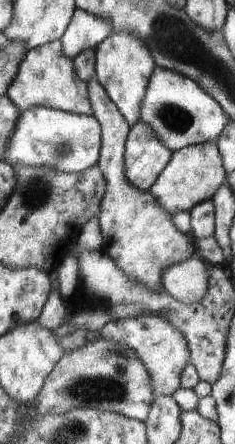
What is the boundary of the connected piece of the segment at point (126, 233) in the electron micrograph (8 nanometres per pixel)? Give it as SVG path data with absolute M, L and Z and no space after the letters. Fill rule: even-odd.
M94 74L86 83L88 86L88 97L92 106L92 115L98 120L102 130L98 165L105 177L106 189L97 214L103 240L101 248L130 279L149 287L151 290L160 291L163 289L160 286L161 271L166 269L171 263L187 260L189 257L199 253L196 242L192 236L185 236L179 232L178 228L174 227L171 220L172 216L149 191L143 192L141 189L129 184L124 173L124 148L130 126L119 112L119 109L113 104L106 90L99 84Z

